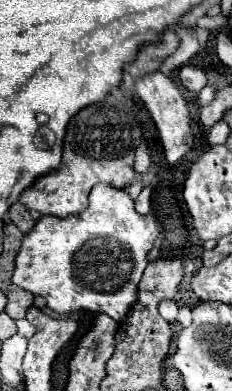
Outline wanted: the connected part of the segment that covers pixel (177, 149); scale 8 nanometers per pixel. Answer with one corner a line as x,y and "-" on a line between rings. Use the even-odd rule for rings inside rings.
161,72
143,76
137,80
137,96
141,98
141,102
145,104
145,108
149,110
161,142
163,142
163,150
165,150
165,158
171,166
175,166
191,148
193,148
193,132
191,132
191,116
189,116
189,108
187,102
183,98
183,94
179,92
179,88
171,82
171,78
167,78

